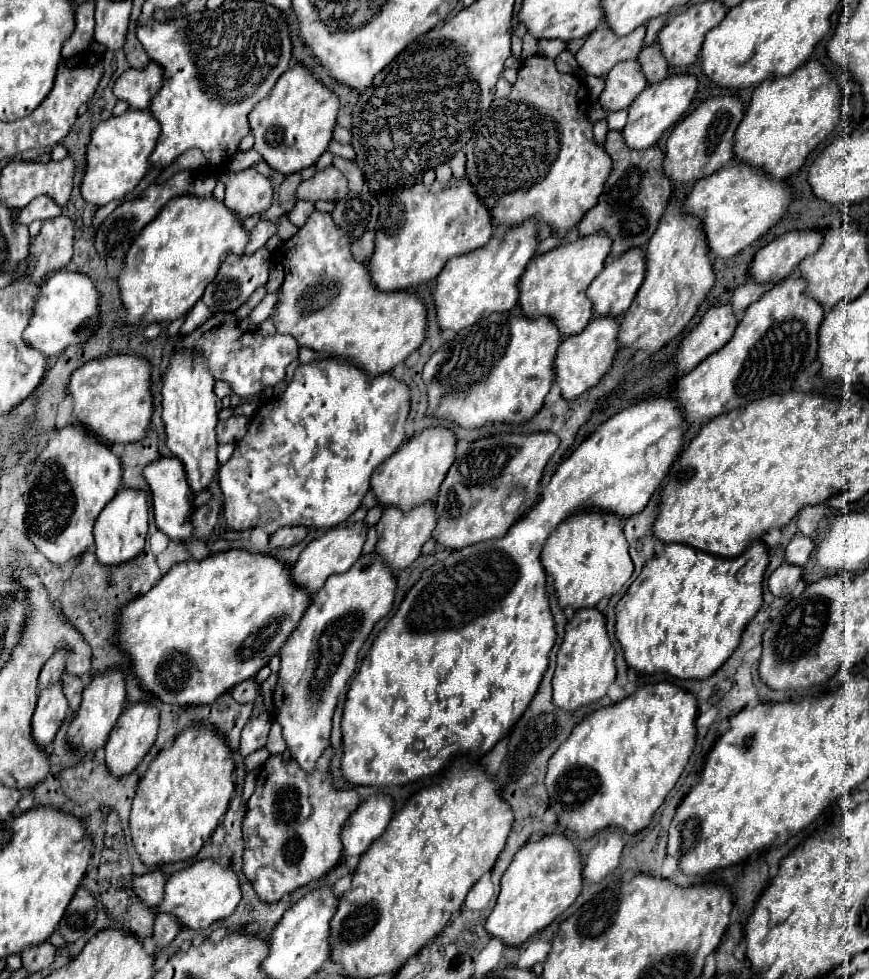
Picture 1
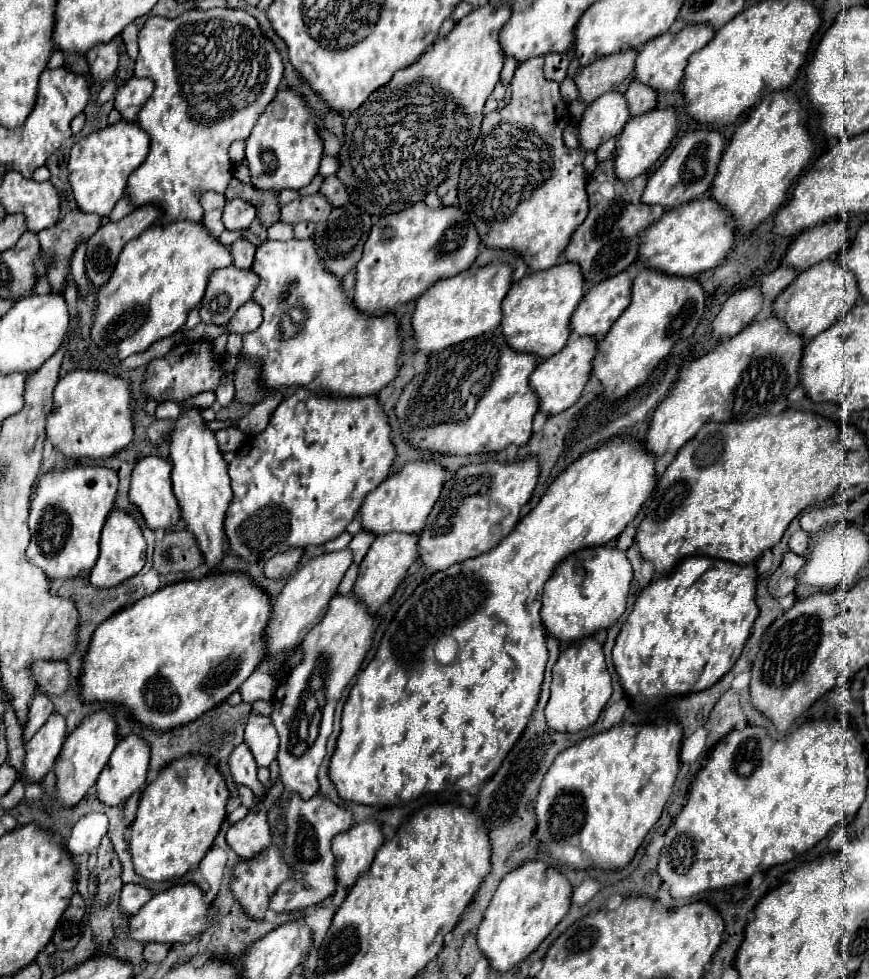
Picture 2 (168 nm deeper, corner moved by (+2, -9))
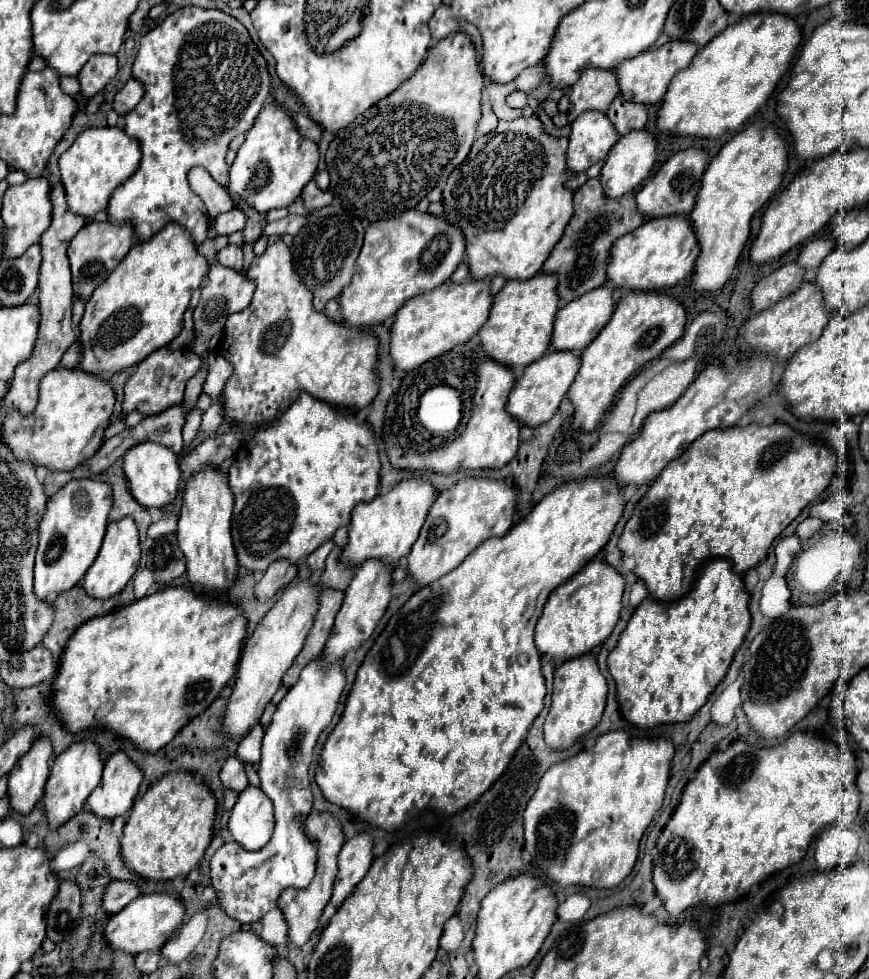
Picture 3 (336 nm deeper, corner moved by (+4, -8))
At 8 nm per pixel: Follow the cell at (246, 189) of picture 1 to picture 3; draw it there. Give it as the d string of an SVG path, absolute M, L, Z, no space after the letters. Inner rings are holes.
M230 209L212 219L212 227L214 227L216 235L226 235L226 237L236 231L242 231L244 225L246 225L246 215L240 209Z

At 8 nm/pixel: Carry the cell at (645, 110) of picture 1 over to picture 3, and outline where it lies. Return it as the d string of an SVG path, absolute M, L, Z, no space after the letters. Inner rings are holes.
M632 131L618 139L618 143L610 149L604 167L600 171L602 191L608 199L620 199L622 195L634 191L652 171L656 161L656 141L648 131Z

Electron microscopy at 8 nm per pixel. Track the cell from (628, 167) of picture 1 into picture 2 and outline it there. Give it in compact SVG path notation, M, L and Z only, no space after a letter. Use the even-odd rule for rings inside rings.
M614 156L598 162L596 170L590 174L586 188L590 196L590 214L576 228L566 248L566 260L578 262L582 266L588 286L598 284L636 262L640 250L640 232L660 220L666 212L662 206L648 206L640 200L648 178L650 174L646 172L644 176L636 176L636 180L616 180Z

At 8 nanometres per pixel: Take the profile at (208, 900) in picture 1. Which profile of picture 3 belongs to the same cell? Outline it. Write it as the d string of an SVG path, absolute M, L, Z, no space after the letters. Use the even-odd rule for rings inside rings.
M152 893L140 895L130 905L126 905L120 913L112 915L104 925L104 939L112 949L138 955L142 951L160 951L160 947L168 941L168 937L180 927L184 919L184 905L180 899L168 893Z

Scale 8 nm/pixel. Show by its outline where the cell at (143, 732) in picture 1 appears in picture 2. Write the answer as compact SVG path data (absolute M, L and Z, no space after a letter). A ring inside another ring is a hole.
M130 732L116 744L108 764L98 776L98 798L108 806L118 806L120 802L126 802L134 792L144 786L148 762L148 742L144 742L144 738L140 738L138 734Z

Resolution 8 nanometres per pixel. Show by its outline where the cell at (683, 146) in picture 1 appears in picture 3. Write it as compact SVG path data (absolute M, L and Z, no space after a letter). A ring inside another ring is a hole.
M686 149L672 155L660 171L650 179L638 193L636 205L644 217L670 217L670 215L688 215L694 207L694 199L700 189L700 181L708 163L708 155L702 149Z

